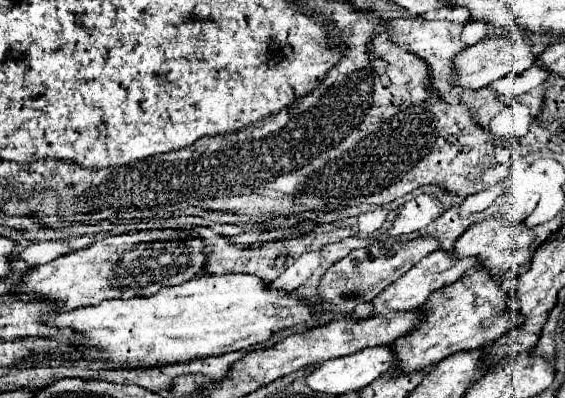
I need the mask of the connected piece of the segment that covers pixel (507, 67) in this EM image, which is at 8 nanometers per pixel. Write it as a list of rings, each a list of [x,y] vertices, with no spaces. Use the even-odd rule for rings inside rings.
[[[520,33],[484,39],[476,45],[466,47],[452,59],[452,71],[454,71],[452,85],[462,87],[462,89],[482,89],[500,77],[522,73],[530,69],[534,63],[536,63],[536,55],[532,53],[532,47],[526,43],[526,37]]]

